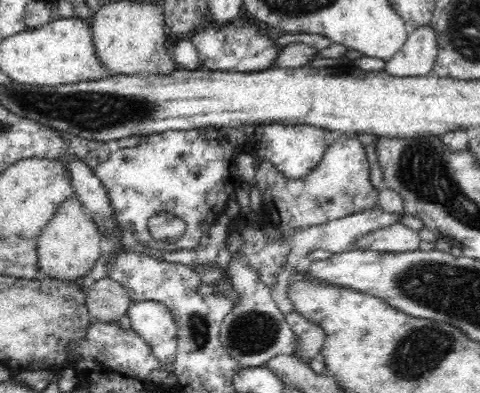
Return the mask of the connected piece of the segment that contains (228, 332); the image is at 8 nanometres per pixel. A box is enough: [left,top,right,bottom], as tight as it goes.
[219,263,295,367]

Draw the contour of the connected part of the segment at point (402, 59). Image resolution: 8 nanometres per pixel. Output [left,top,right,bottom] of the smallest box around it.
[383,24,438,76]

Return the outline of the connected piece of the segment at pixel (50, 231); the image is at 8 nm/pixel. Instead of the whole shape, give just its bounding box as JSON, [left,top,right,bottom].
[37,197,101,281]

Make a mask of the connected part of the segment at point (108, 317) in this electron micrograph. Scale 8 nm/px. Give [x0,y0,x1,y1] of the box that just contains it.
[86,277,132,323]

